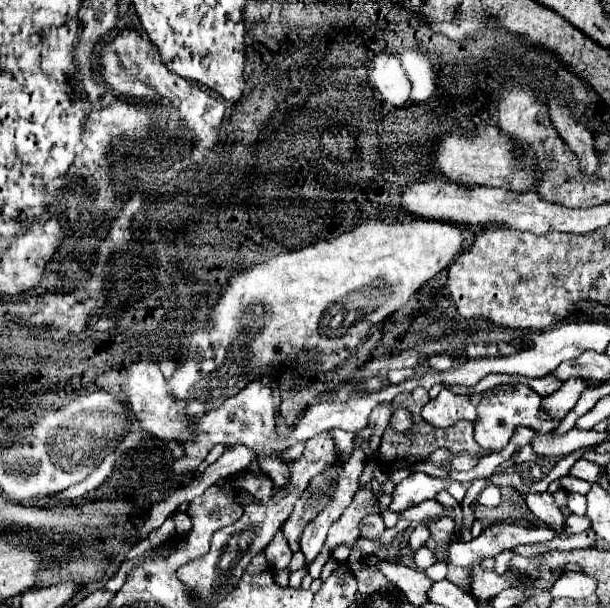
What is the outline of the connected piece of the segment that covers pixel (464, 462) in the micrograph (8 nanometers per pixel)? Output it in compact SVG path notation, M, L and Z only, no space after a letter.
M454 454L450 464L452 464L454 470L470 470L470 468L474 468L478 464L478 460L468 456L468 454Z

